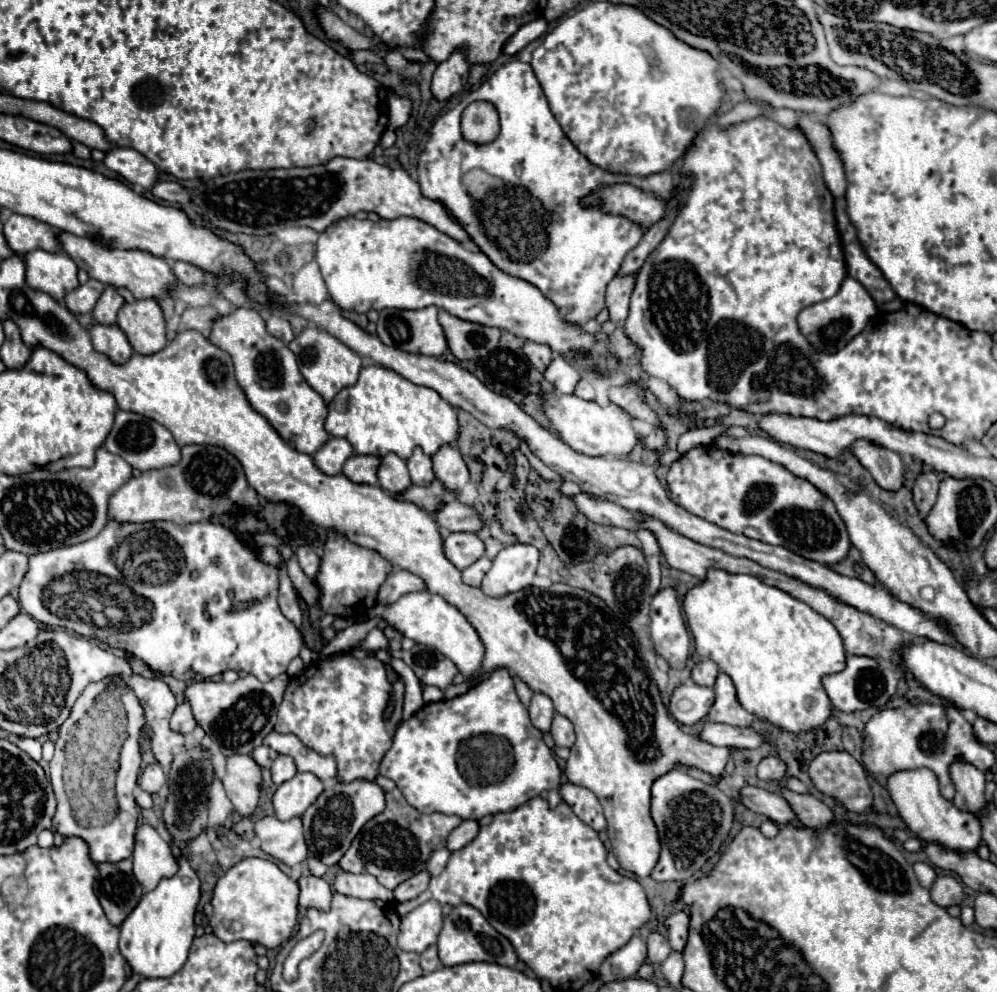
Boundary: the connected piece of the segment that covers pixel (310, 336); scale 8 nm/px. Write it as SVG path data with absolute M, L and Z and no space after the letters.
M315 326L303 328L289 344L289 350L295 354L299 372L303 374L305 382L325 400L325 404L329 404L339 390L355 384L355 380L359 378L359 370L361 370L359 356L321 328L315 328Z

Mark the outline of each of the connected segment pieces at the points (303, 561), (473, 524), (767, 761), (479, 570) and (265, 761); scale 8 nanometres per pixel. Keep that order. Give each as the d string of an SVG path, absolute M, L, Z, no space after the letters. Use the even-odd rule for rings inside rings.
M299 546L299 548L295 550L295 554L297 554L299 566L303 568L303 572L305 572L309 578L315 578L317 570L319 570L319 558L317 558L317 554L313 552L313 548L311 548L311 546Z
M447 496L435 510L435 522L447 532L477 532L483 526L479 514L455 496Z
M767 756L757 766L757 776L763 782L775 782L781 780L787 774L787 764L777 756Z
M487 556L479 558L479 560L473 562L469 568L463 570L463 582L469 584L469 586L479 586L481 580L483 580L483 576L485 576L485 572L487 572L489 568L491 568L491 560L489 560Z
M259 746L259 748L255 748L255 750L251 752L251 758L253 758L261 768L271 768L273 760L277 758L277 752L271 750L271 748L267 748L267 746Z

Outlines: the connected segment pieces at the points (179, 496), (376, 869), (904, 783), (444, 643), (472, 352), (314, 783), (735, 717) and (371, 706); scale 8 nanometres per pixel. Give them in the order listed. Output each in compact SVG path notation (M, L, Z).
M183 446L181 452L183 452L183 458L179 464L167 466L161 470L143 472L139 478L131 478L125 486L121 486L109 500L109 518L119 520L119 522L171 520L175 524L189 524L189 522L209 520L211 516L229 514L229 512L237 512L237 510L259 504L259 494L247 484L245 472L233 454L217 446Z
M393 788L387 792L387 808L371 818L359 836L353 840L351 848L341 858L339 866L345 872L373 874L385 888L393 890L413 874L425 870L425 864L431 856L431 852L447 840L451 830L459 826L463 820L459 816L447 816L447 814L419 814L413 806L407 804L399 788Z
M919 768L919 770L895 772L887 780L887 792L889 792L893 804L897 806L907 828L911 832L915 832L917 838L921 838L923 842L927 842L927 844L935 842L941 848L959 852L959 854L969 854L979 848L979 844L981 844L979 820L973 814L959 810L953 802L949 802L941 796L937 776L931 770Z
M427 590L403 594L389 608L381 608L381 604L375 606L373 616L387 620L393 628L403 632L413 642L439 650L443 656L453 660L453 664L465 678L475 674L481 666L481 660L485 656L485 646L483 646L477 630L467 622L467 618L455 606L445 602L443 596L439 596L439 594L427 592Z
M439 310L439 322L445 330L449 350L459 360L483 358L489 352L493 352L499 344L499 334L501 334L499 328L473 324L457 316L451 316L445 310Z
M297 772L291 780L283 782L273 794L273 808L279 820L301 816L323 792L323 782L311 772Z
M719 674L717 682L713 686L715 690L715 704L709 712L709 720L711 722L719 722L719 724L729 724L729 726L749 726L755 716L749 714L735 696L735 686L731 682L731 678L727 674Z
M341 654L335 658L319 660L305 668L303 674L291 678L285 698L279 706L277 714L277 732L291 732L303 740L311 750L319 752L321 756L335 756L337 762L337 780L351 782L351 780L373 780L377 776L377 768L385 752L391 748L391 740L395 734L397 724L401 722L403 710L403 682L389 682L385 666L375 658L367 656L363 660L353 658L351 654Z

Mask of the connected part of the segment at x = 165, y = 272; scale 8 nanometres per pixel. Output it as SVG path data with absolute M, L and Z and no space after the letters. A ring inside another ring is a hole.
M61 232L61 244L63 244L63 252L67 252L75 264L85 270L91 278L103 282L103 284L111 284L115 288L127 288L133 292L135 298L163 298L169 290L175 288L177 278L169 266L169 262L165 262L163 258L157 258L149 252L141 252L141 250L115 250L115 248L107 248L101 246L99 242L91 240L91 238L79 238L73 236L69 232Z

